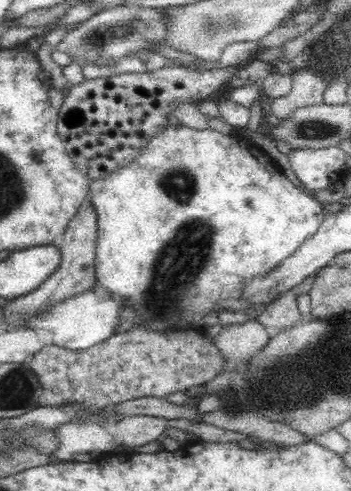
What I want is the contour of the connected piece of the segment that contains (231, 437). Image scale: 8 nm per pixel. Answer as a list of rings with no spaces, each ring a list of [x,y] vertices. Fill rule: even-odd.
[[[170,419],[167,420],[167,426],[178,428],[178,430],[192,432],[192,434],[197,436],[198,440],[204,442],[230,442],[236,444],[248,439],[247,434],[232,432],[226,430],[226,428],[218,428],[218,426],[206,424],[206,422],[192,422],[186,419]]]

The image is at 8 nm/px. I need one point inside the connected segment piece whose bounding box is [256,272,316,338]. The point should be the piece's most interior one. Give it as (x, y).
(281, 314)

